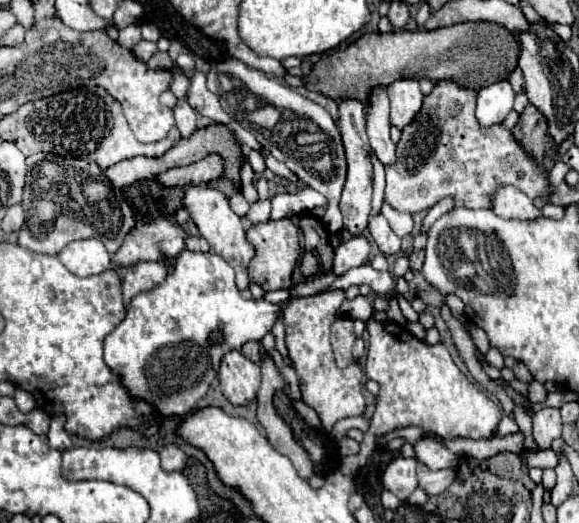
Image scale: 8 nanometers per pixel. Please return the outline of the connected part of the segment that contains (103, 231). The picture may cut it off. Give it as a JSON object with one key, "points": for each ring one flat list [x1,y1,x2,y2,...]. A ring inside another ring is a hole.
{"points":[[35,154,27,158,29,184,23,194,23,206,27,216,25,226,19,230,17,244,31,252,57,254,71,240,101,238,105,240,105,248,113,254,121,246,125,234,135,226,133,210,121,196,111,194,103,172,99,174,95,164,85,164,79,160,73,164,73,160,61,156,55,156,53,160,49,158,53,156],[73,166,81,166,81,170,89,170,89,174,75,170]]}

